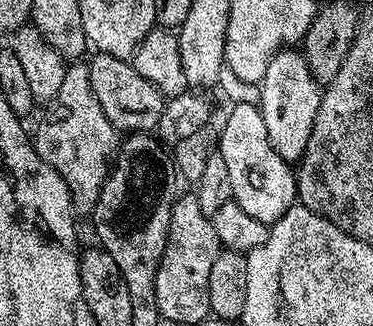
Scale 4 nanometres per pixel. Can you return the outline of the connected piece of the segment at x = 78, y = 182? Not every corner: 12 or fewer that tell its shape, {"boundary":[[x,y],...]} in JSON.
{"boundary":[[67,66],[36,153],[93,212],[119,132],[92,93],[90,68]]}

